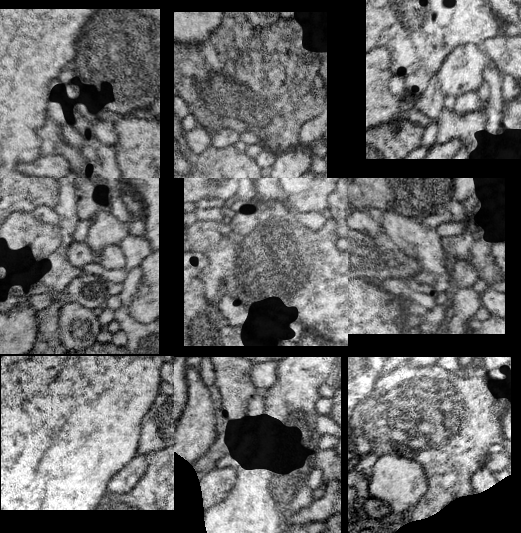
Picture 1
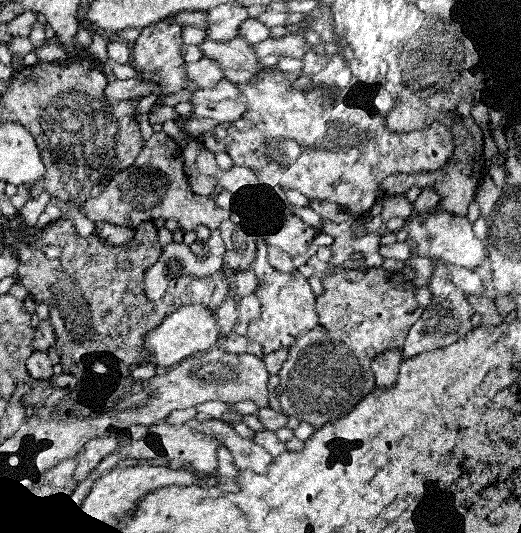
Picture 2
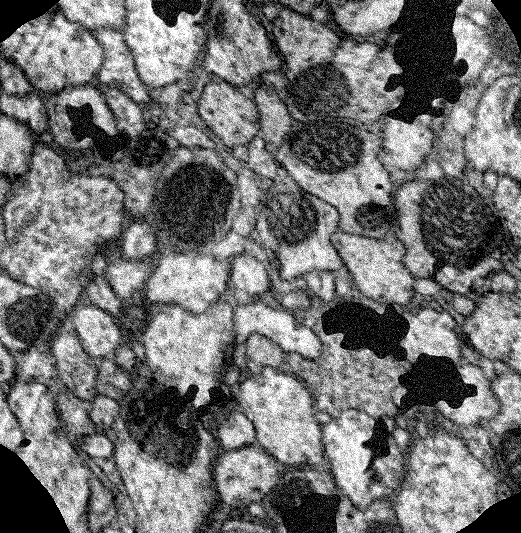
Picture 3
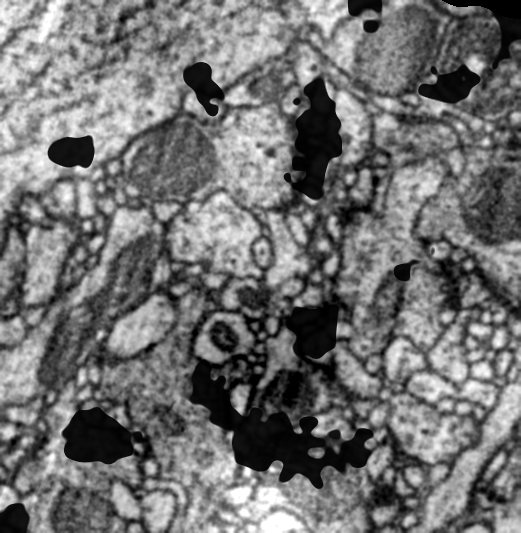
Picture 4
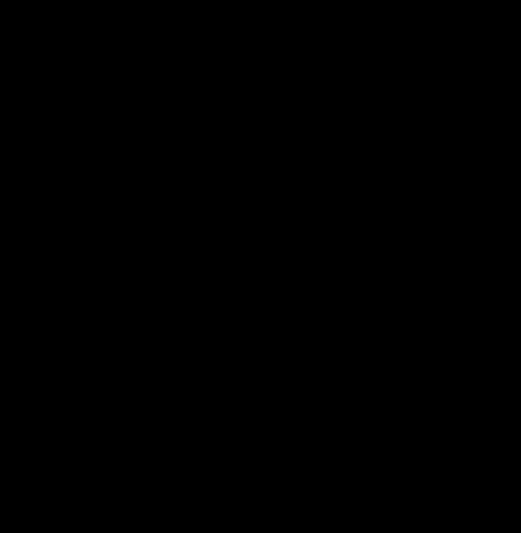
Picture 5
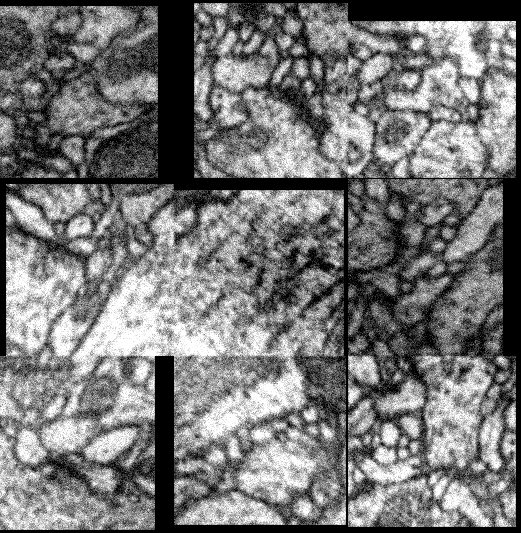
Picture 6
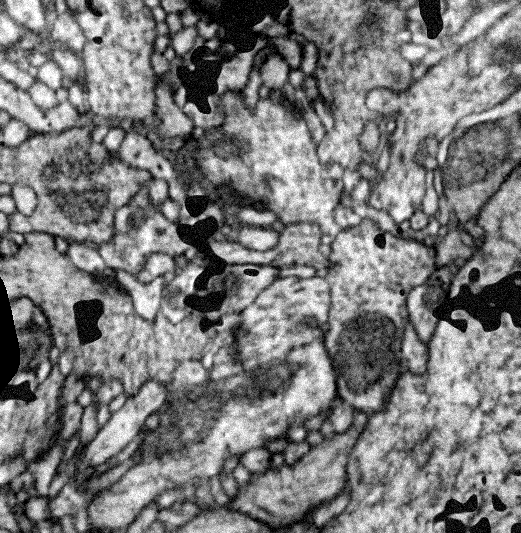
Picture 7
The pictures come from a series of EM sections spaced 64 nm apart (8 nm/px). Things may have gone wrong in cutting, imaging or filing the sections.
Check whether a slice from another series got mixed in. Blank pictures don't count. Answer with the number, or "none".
3

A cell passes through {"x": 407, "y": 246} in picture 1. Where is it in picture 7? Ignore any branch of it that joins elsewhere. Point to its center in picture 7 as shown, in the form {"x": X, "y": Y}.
{"x": 439, "y": 101}

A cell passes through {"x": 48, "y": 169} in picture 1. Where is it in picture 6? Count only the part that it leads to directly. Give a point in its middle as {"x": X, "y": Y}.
{"x": 305, "y": 510}

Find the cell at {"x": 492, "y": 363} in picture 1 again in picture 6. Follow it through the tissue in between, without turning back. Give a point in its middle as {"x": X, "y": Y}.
{"x": 411, "y": 425}

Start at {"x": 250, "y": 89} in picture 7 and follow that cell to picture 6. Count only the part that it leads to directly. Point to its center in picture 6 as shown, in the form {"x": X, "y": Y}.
{"x": 286, "y": 66}

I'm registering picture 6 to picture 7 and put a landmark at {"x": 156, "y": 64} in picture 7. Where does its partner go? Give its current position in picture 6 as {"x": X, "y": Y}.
{"x": 488, "y": 412}

